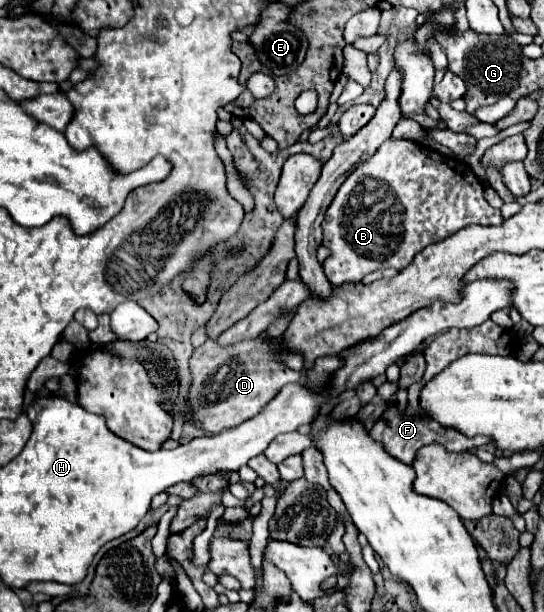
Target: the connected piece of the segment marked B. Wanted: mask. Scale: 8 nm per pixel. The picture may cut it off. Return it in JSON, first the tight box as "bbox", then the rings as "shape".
{"bbox":[322,138,502,286],"shape":[[[390,138],[380,146],[380,150],[354,170],[338,194],[334,196],[330,208],[326,210],[322,230],[324,246],[332,252],[324,260],[324,274],[332,286],[342,286],[346,282],[360,282],[366,274],[382,268],[402,270],[412,264],[414,256],[422,252],[428,244],[440,242],[468,224],[492,226],[502,220],[500,210],[492,208],[484,200],[484,184],[474,176],[472,168],[466,162],[438,154],[432,148],[420,148],[412,140]]]}

